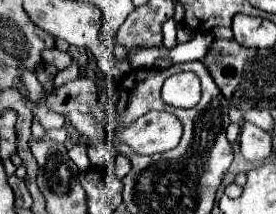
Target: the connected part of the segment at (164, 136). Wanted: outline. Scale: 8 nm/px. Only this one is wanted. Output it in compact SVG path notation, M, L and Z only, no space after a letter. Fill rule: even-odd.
M149 111L131 125L121 125L119 141L139 155L161 153L179 145L183 125L173 113Z

